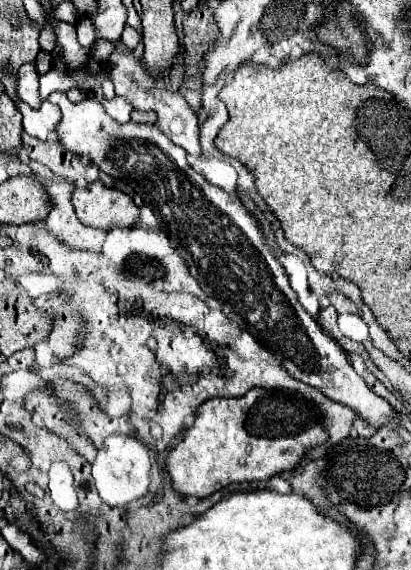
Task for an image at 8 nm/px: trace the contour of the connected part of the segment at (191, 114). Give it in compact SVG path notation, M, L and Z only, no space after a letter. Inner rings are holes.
M118 44L112 56L108 58L108 74L114 82L116 94L126 96L134 108L138 110L156 110L158 112L158 126L160 130L178 146L182 146L190 156L200 156L202 146L200 146L200 128L198 128L198 118L196 112L188 106L188 102L180 96L180 92L170 90L170 84L164 82L164 78L148 78L144 74L142 66L134 60L132 54L122 54Z

